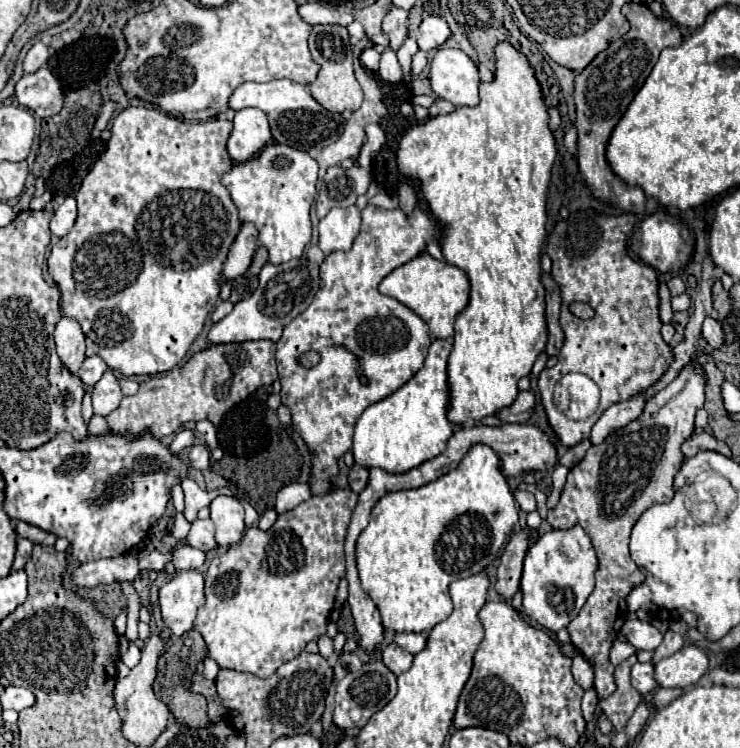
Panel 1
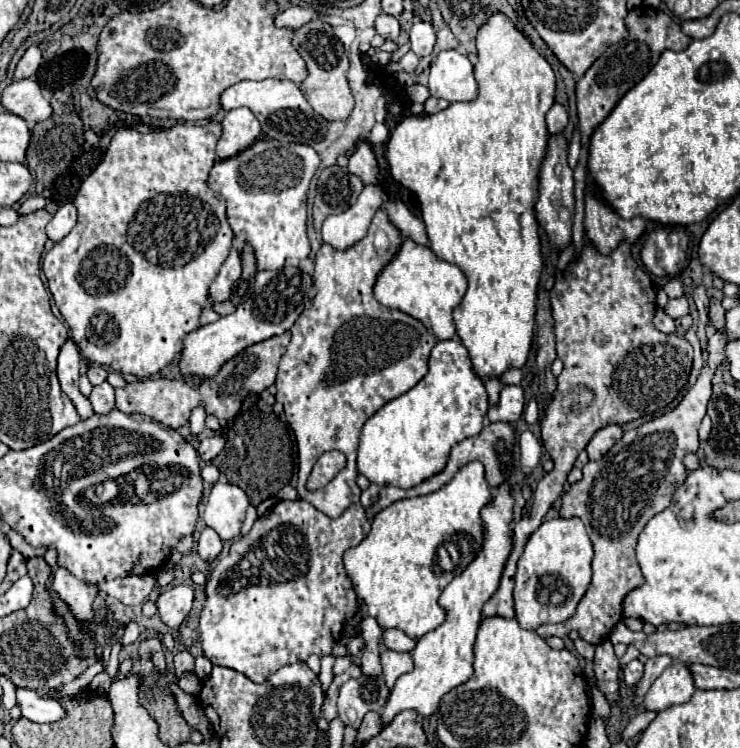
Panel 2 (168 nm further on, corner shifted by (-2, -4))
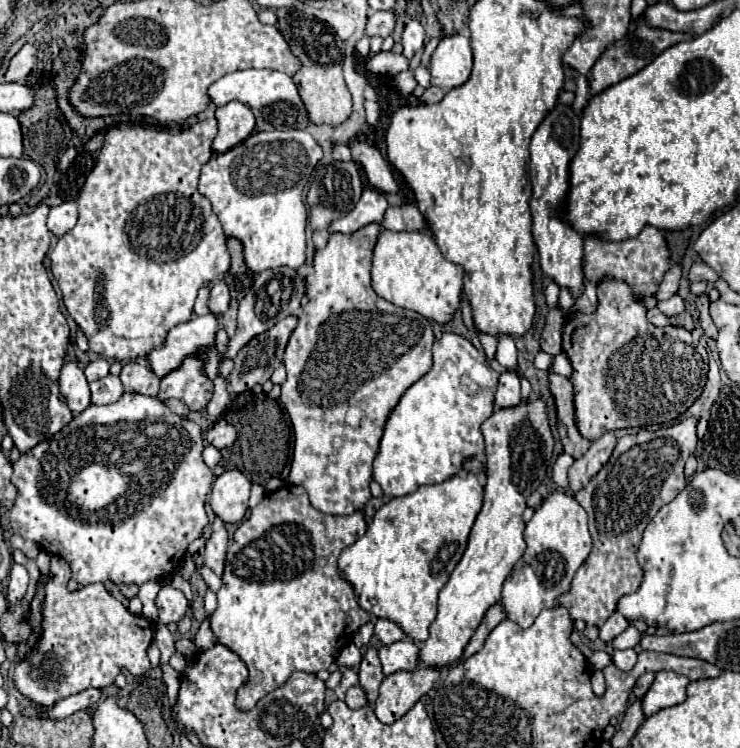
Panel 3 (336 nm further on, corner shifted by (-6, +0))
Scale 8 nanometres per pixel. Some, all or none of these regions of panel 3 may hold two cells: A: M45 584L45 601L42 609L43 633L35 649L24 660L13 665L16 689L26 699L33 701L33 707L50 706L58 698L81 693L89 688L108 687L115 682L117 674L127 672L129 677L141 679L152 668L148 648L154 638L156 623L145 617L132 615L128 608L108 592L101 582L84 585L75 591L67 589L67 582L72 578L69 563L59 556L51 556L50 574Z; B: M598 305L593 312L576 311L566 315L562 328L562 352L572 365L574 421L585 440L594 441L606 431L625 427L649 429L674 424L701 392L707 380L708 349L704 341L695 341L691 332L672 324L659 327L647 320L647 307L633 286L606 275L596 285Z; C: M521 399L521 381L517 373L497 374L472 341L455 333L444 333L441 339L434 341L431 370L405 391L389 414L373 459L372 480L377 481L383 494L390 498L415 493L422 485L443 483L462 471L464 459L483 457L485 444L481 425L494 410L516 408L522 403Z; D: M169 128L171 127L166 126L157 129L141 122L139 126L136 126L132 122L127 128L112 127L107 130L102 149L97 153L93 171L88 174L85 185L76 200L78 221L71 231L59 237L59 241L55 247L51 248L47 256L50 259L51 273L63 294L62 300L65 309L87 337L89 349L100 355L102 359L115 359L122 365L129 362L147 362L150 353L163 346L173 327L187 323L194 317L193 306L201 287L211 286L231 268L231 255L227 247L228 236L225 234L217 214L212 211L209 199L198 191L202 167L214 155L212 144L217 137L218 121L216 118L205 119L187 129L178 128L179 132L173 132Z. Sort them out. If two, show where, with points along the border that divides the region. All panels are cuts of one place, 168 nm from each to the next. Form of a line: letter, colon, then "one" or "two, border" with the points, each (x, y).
A: one
B: one
C: two, border (500, 374), (497, 379), (496, 390), (493, 394), (493, 405), (495, 408)
D: one

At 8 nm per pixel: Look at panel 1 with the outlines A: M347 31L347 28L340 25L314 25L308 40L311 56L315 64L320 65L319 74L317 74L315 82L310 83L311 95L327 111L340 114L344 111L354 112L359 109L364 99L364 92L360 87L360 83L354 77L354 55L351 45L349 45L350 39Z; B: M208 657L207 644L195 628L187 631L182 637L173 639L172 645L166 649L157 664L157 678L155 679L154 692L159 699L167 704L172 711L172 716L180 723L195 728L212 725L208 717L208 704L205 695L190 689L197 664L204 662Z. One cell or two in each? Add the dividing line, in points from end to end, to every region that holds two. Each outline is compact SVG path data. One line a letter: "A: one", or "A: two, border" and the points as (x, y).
A: one
B: one

